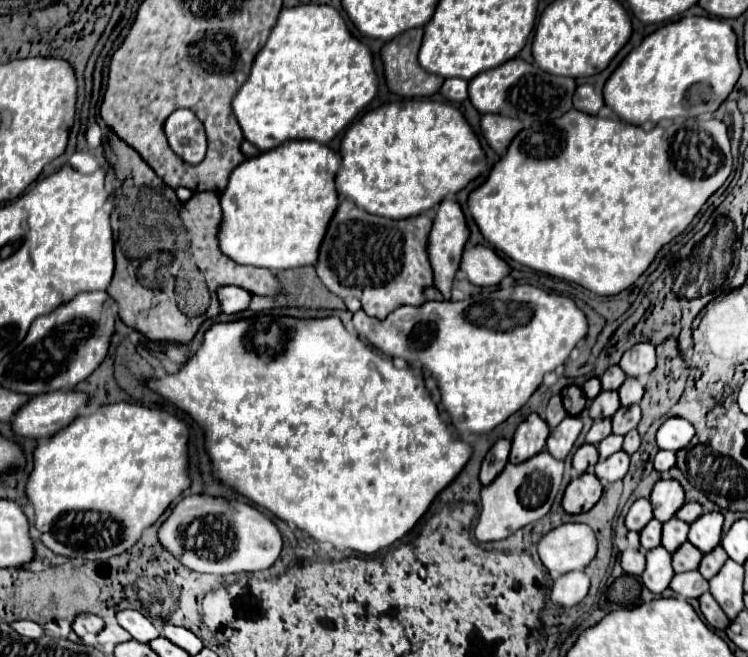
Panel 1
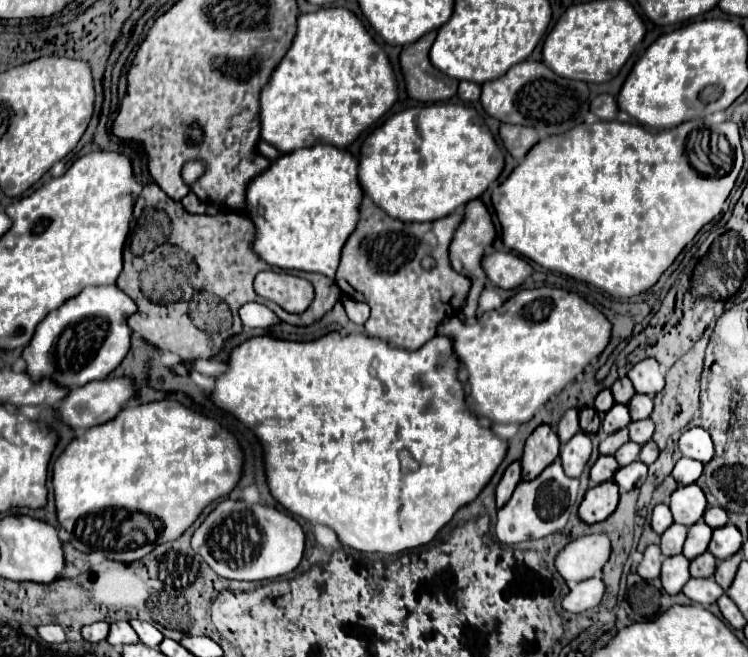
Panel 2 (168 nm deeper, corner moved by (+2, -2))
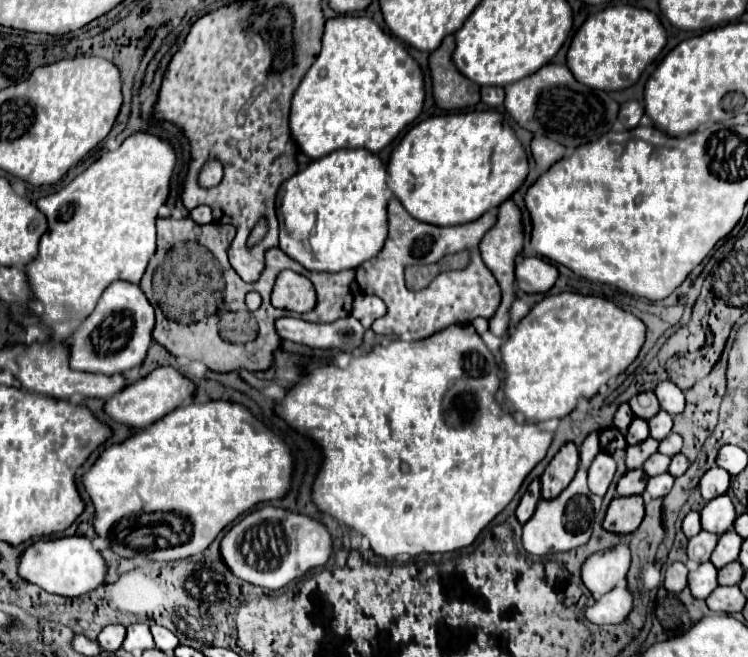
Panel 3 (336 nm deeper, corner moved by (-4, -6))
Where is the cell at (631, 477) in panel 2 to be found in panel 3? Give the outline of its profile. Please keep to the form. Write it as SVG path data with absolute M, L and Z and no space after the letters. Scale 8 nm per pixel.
M667 473L657 475L657 477L649 477L647 479L647 493L651 493L653 497L665 497L671 491L673 483L675 483L675 477L667 475Z

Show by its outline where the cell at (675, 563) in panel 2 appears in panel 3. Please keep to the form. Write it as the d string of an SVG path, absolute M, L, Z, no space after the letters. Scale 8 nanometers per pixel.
M709 561L689 573L689 589L695 599L707 599L717 585L717 567Z

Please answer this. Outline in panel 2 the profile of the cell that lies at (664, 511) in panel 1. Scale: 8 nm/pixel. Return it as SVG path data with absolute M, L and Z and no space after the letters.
M679 485L671 497L669 497L669 509L671 509L671 515L673 515L673 521L675 523L681 523L681 525L689 525L689 523L695 523L697 519L701 519L701 511L705 511L705 493L701 491L701 487L697 485Z

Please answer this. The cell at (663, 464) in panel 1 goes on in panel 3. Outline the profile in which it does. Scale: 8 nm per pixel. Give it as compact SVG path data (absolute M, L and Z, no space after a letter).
M713 467L711 471L707 471L703 477L701 477L701 495L705 501L711 501L715 499L717 495L725 495L731 487L731 475L721 469L721 467Z

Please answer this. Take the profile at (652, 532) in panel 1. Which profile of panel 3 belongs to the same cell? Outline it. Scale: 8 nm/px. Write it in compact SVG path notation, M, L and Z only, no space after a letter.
M701 531L697 537L689 539L689 545L687 545L687 555L689 555L687 567L695 569L695 567L699 567L699 563L709 561L717 541L719 541L719 535L713 535L713 533L707 533L707 531Z

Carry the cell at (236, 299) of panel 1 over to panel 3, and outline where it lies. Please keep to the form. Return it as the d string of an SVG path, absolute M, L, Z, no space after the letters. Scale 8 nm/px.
M353 315L333 323L307 323L303 319L283 317L277 321L277 331L283 339L313 347L313 349L339 349L357 353L363 345L365 327Z

